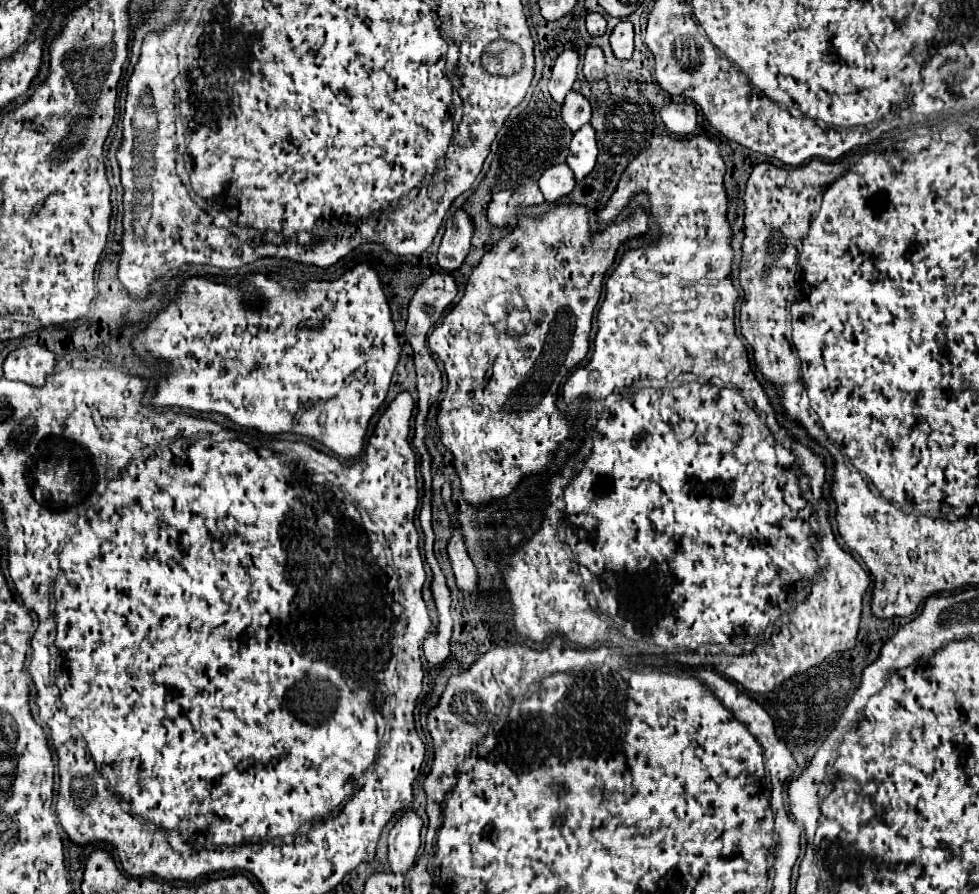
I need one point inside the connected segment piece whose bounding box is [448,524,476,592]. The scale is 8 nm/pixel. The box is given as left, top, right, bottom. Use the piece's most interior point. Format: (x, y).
(464, 569)

